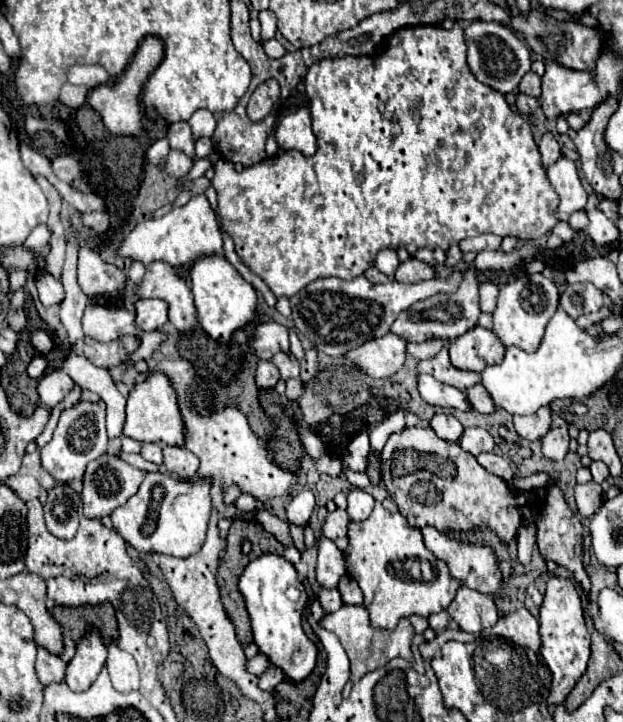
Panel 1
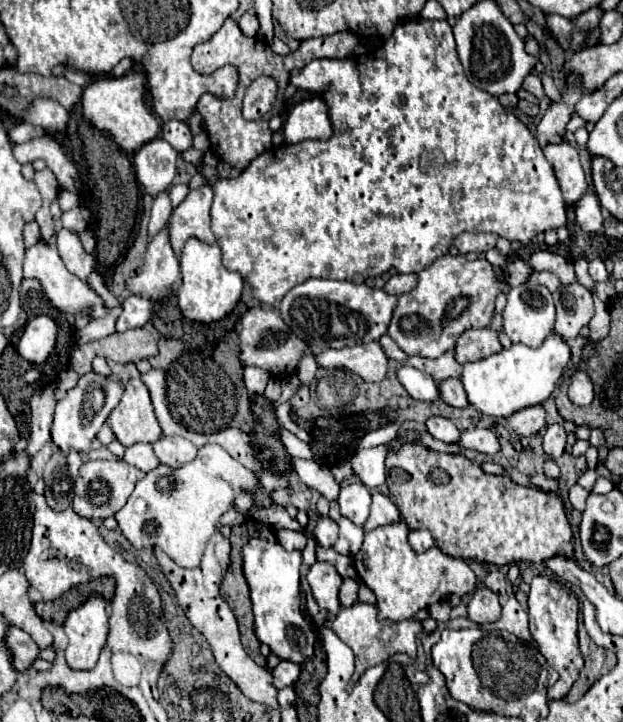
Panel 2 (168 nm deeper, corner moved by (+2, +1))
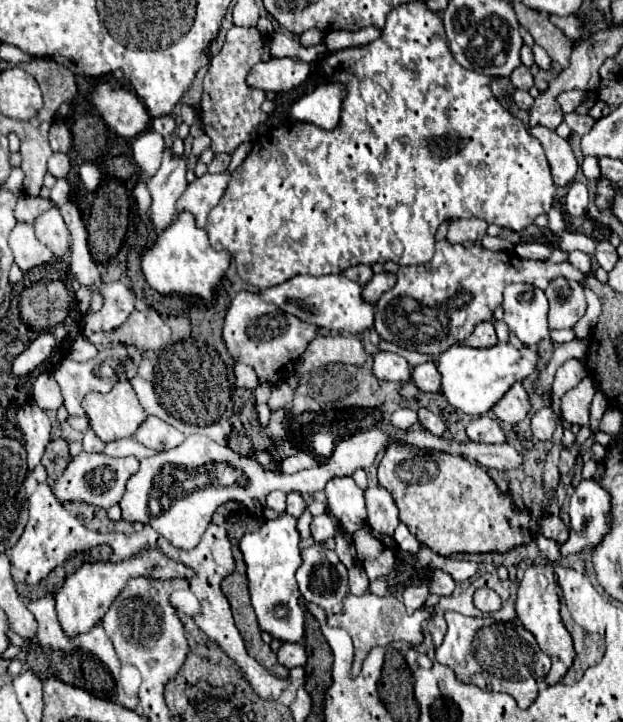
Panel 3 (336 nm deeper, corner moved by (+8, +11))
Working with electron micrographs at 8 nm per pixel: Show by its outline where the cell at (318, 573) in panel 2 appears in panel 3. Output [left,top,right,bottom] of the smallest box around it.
[296,544,348,614]

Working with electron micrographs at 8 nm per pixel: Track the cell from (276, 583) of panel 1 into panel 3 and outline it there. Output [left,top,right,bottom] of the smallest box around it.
[240,514,304,642]

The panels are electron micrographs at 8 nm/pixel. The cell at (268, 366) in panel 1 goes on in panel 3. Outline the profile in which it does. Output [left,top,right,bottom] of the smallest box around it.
[234,364,258,390]

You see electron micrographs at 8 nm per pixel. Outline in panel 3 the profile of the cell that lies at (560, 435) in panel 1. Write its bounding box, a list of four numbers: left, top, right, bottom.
[532,408,558,442]

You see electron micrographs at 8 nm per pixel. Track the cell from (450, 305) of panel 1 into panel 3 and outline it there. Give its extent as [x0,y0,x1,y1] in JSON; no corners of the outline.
[374,240,582,354]

